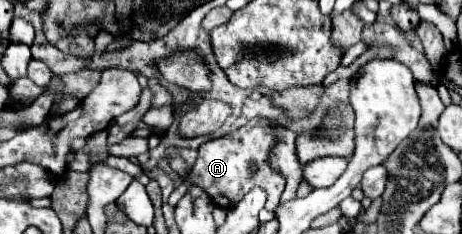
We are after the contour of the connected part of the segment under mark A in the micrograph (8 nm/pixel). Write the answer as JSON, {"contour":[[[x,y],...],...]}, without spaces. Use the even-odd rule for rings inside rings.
{"contour":[[[252,118],[246,126],[230,132],[228,136],[208,140],[206,144],[202,144],[198,148],[198,158],[196,158],[190,178],[188,178],[190,184],[198,184],[202,190],[206,190],[210,194],[210,198],[218,206],[222,206],[226,210],[236,206],[242,200],[242,196],[246,196],[254,186],[260,186],[268,192],[268,210],[274,210],[280,202],[286,180],[276,168],[268,166],[264,160],[268,160],[270,150],[278,142],[278,134],[274,132],[274,128],[280,124],[282,122],[274,122],[268,118]],[[250,162],[258,164],[258,172],[254,176],[248,170]]]}

